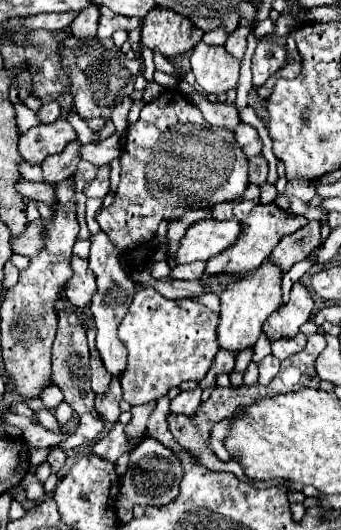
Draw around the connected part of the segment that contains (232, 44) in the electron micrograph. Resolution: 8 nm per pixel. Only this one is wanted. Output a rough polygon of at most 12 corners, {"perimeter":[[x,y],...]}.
{"perimeter":[[249,20],[227,38],[225,48],[237,60],[245,56],[247,36],[253,28]]}

